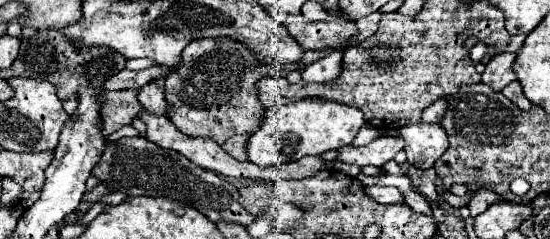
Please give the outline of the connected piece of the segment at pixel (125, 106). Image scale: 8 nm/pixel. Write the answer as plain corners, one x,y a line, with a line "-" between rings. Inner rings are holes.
104,91
100,95
102,107
102,135
108,137
110,133
118,131
124,125
132,125
134,119
140,117
140,101
138,91

